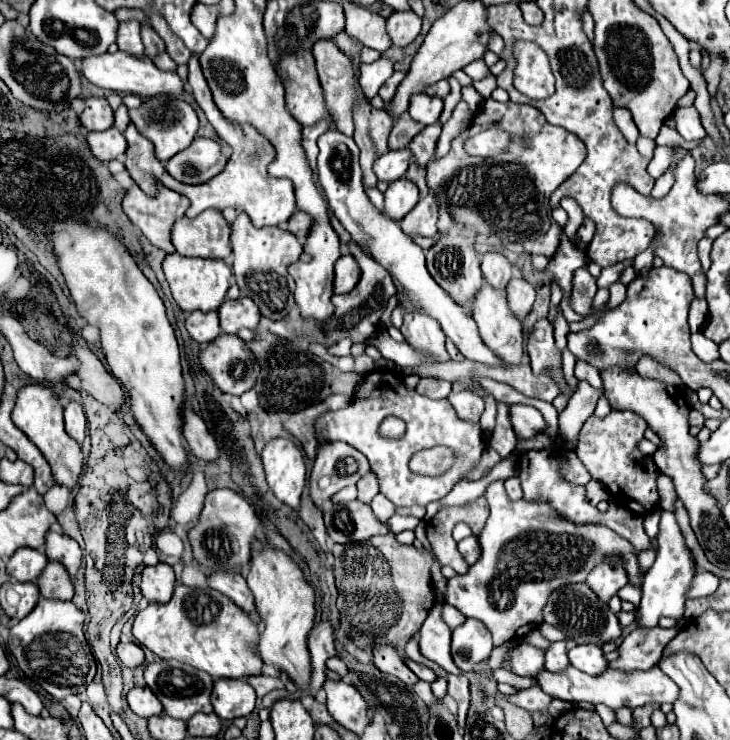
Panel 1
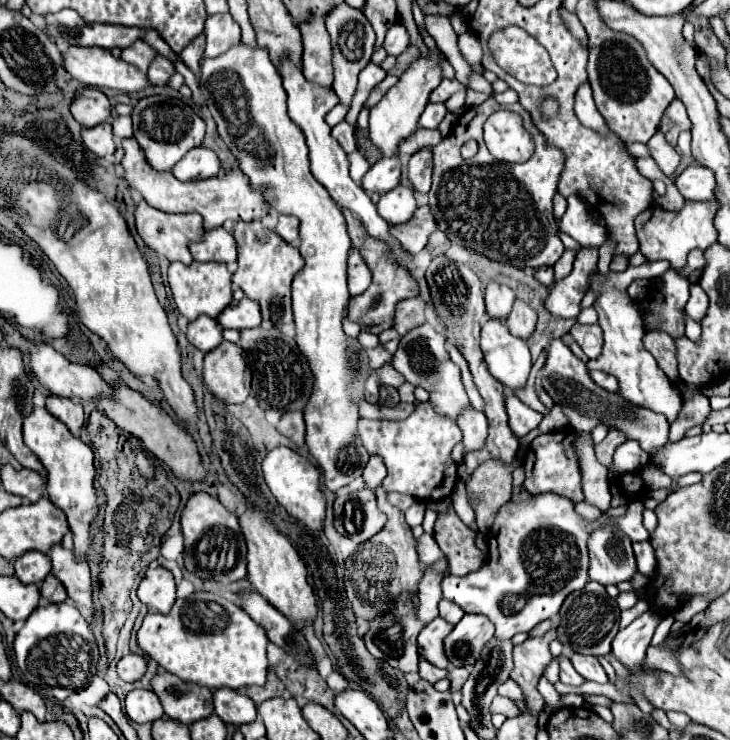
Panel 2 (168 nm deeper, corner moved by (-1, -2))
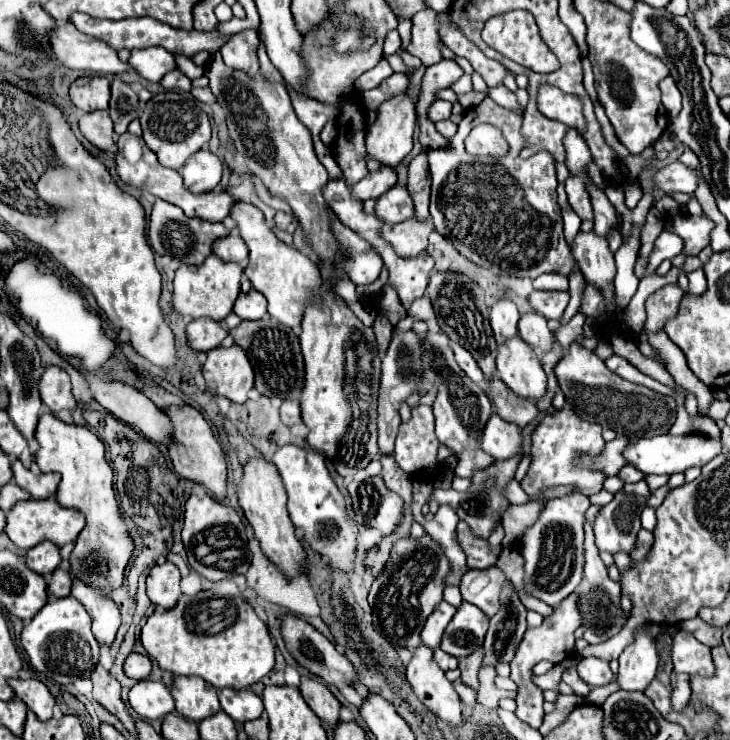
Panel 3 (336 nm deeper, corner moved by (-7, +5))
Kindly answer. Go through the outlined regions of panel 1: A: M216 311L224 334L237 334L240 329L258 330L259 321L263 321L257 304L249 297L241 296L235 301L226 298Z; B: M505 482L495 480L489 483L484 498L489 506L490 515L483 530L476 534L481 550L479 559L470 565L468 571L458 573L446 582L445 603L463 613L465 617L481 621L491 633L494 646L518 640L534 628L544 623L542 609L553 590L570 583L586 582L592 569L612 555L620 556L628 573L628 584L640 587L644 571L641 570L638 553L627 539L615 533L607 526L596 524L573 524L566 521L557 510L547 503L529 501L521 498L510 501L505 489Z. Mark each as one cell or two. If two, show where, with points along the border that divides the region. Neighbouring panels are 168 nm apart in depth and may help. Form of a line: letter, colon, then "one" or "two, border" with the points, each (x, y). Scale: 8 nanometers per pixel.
A: one
B: one

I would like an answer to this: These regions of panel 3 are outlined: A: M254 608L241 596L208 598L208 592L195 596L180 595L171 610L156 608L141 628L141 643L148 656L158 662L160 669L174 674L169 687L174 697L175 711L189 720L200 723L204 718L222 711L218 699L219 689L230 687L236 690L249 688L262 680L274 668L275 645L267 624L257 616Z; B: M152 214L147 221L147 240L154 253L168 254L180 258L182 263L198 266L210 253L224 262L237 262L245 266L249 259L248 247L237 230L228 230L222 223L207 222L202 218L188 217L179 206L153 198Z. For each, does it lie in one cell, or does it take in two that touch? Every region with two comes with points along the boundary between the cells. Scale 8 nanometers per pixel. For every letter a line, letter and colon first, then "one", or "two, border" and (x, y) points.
A: two, border (174, 675), (199, 676), (218, 689)
B: two, border (231, 233), (217, 237), (210, 244), (211, 252)

